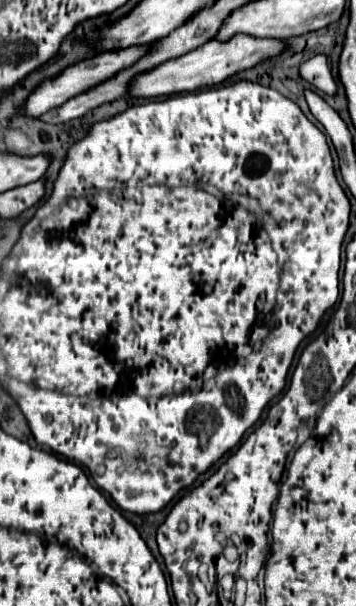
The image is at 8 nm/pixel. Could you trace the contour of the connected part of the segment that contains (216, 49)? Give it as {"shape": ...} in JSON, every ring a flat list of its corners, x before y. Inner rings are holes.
{"shape":[[237,35,235,39,227,39,227,41,211,39,209,43,205,43,203,47,199,47,187,55,173,59,173,61,165,61,159,67,135,77,131,83,131,89,129,89,129,97,175,95,175,93,189,93,189,91,195,91,201,87,219,85,245,69,251,69,267,59,279,57,285,49,287,49,287,43,283,39,273,39,273,37,263,39,263,37,251,37,251,35]]}

